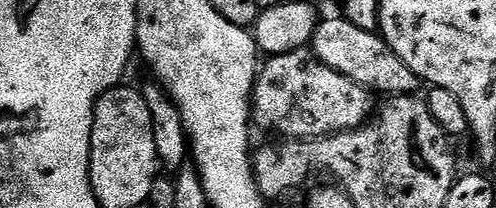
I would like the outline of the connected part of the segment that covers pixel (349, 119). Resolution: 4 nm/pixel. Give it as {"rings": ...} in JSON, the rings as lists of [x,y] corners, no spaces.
{"rings":[[[298,49],[296,53],[286,53],[285,55],[277,55],[276,57],[268,56],[266,60],[262,62],[259,70],[259,76],[255,78],[255,90],[251,96],[251,116],[254,124],[259,125],[263,129],[272,129],[275,133],[284,133],[282,136],[287,139],[314,139],[316,137],[330,137],[333,133],[343,133],[347,129],[356,129],[358,125],[367,124],[369,118],[373,113],[373,105],[371,109],[371,97],[373,97],[372,90],[363,85],[359,85],[353,79],[347,75],[343,75],[341,71],[334,70],[333,67],[329,67],[323,61],[318,61],[315,58],[314,52],[307,49]]]}

